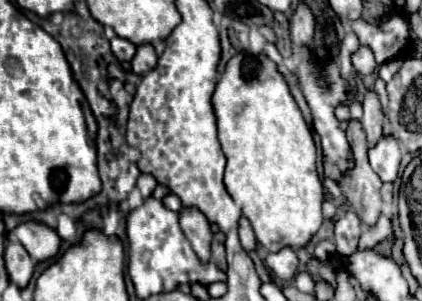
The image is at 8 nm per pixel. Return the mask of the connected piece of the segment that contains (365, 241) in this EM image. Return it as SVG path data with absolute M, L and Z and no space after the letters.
M380 215L377 223L370 229L371 230L364 233L359 239L358 249L360 249L360 251L373 248L377 243L388 238L393 233L391 220L385 215Z

